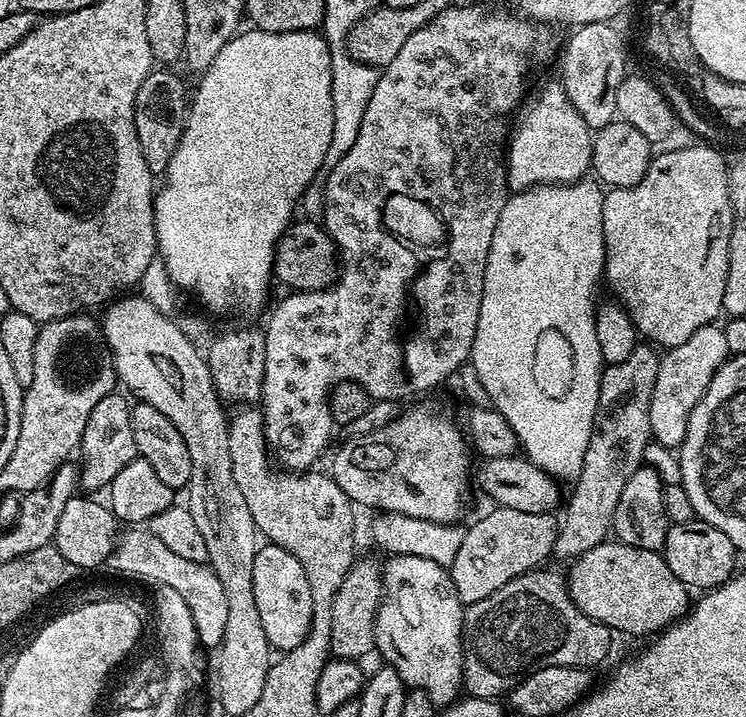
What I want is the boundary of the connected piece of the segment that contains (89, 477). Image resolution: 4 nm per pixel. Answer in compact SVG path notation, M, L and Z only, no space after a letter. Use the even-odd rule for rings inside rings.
M113 390L90 410L90 418L86 418L86 430L80 439L78 449L79 463L82 465L82 484L88 488L107 489L114 478L132 460L137 459L138 453L134 446L134 429L130 427L132 404L119 391ZM84 463L84 468L83 464Z

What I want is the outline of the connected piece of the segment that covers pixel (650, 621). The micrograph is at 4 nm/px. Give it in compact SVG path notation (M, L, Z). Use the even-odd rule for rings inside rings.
M605 542L586 551L571 567L566 579L572 601L590 618L617 633L651 637L676 623L690 607L688 585L674 578L660 552Z

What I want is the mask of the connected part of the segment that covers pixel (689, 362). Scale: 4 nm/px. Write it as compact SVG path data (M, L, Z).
M719 323L702 326L702 330L694 330L682 346L667 349L660 357L658 374L654 378L654 394L650 394L650 430L652 439L661 448L679 449L680 443L686 438L686 422L690 422L690 414L694 406L706 394L714 374L722 367L724 361L729 359L730 353L726 346L726 334Z

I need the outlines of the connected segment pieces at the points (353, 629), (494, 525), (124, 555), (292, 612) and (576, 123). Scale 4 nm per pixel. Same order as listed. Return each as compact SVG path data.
M357 559L352 569L342 578L338 594L334 594L334 606L330 609L331 655L342 660L356 660L360 656L373 655L376 647L376 612L384 598L382 572L372 560Z
M493 507L492 512L485 514L481 520L476 520L472 525L463 529L461 546L454 557L450 567L450 579L454 582L454 590L458 594L461 604L467 606L494 594L506 582L518 578L522 574L539 569L544 559L551 557L552 547L558 531L558 520L551 512L542 514L522 514L522 510L506 510Z
M136 526L117 539L110 564L136 580L145 580L149 586L170 586L171 589L178 590L193 615L199 643L204 648L206 646L212 650L219 649L222 634L226 634L226 593L222 590L222 582L218 582L218 574L214 574L214 570L207 563L199 564L190 558L182 558L182 554L173 554L163 544L162 538Z
M261 543L254 554L253 590L254 603L258 606L269 644L281 653L294 650L294 646L307 638L312 625L310 585L306 583L302 562L298 562L290 550L282 550L282 546Z
M558 82L548 84L536 96L536 101L523 109L524 117L520 125L514 128L506 145L506 171L508 186L513 193L524 191L538 184L570 184L573 180L583 180L589 175L592 166L593 129L582 122L582 116L566 98L564 87Z

